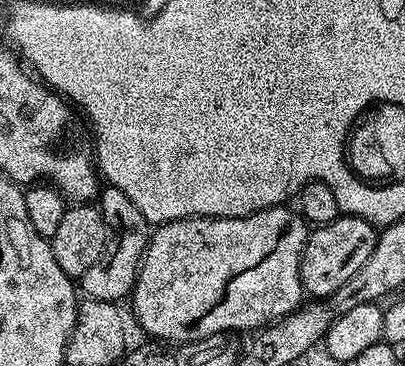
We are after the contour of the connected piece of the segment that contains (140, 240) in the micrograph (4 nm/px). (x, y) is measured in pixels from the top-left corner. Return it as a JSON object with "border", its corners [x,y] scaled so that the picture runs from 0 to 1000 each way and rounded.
{"border":[[[262,505],[247,522],[244,571],[269,628],[269,658],[259,667],[254,699],[235,710],[215,743],[205,743],[195,762],[195,792],[210,814],[296,828],[299,814],[316,817],[326,806],[348,702],[368,664],[373,609],[353,590],[353,579],[343,579],[343,568],[333,568],[333,555],[281,508]]]}

